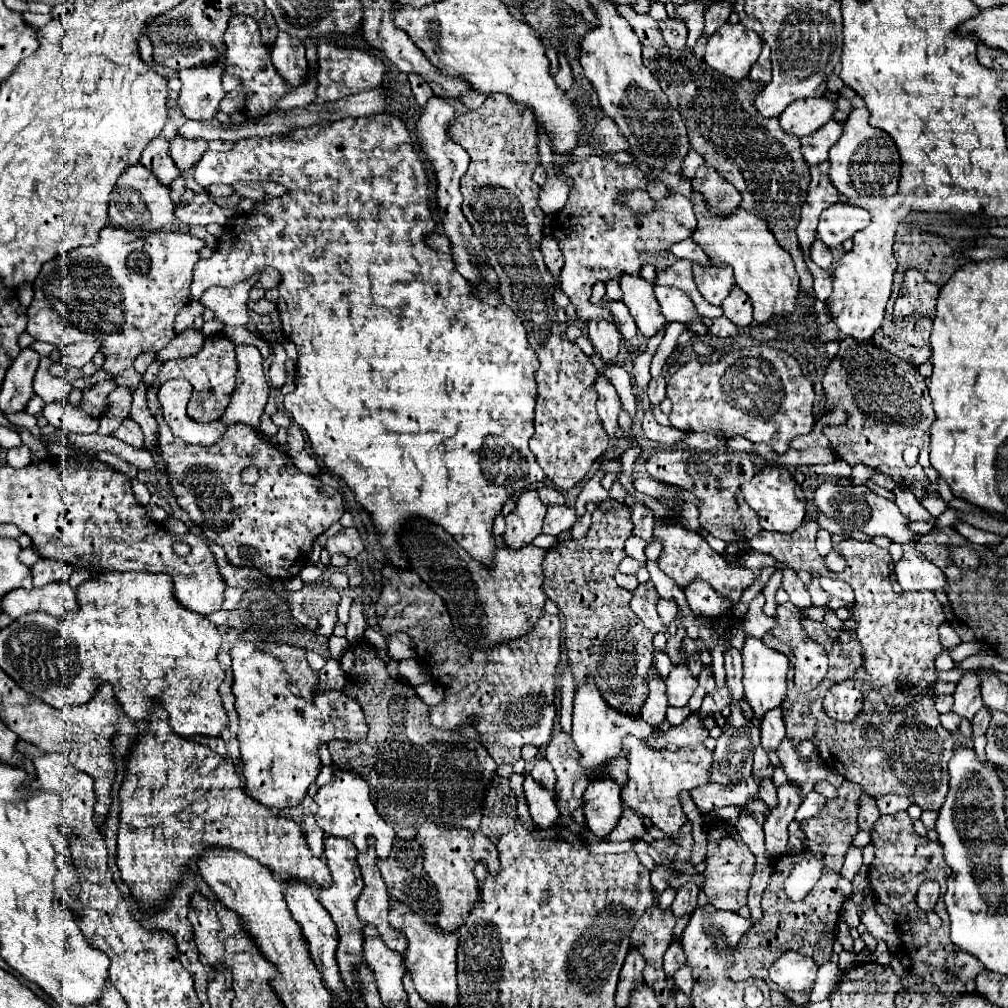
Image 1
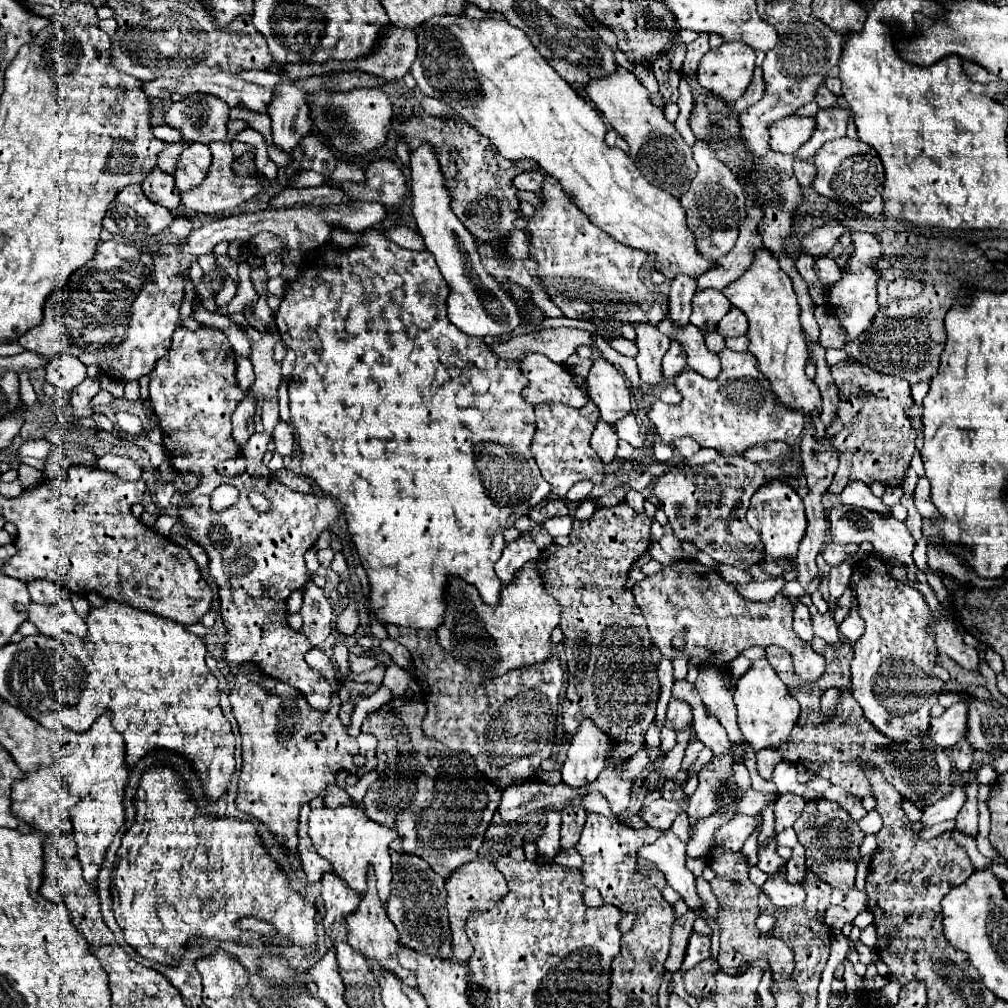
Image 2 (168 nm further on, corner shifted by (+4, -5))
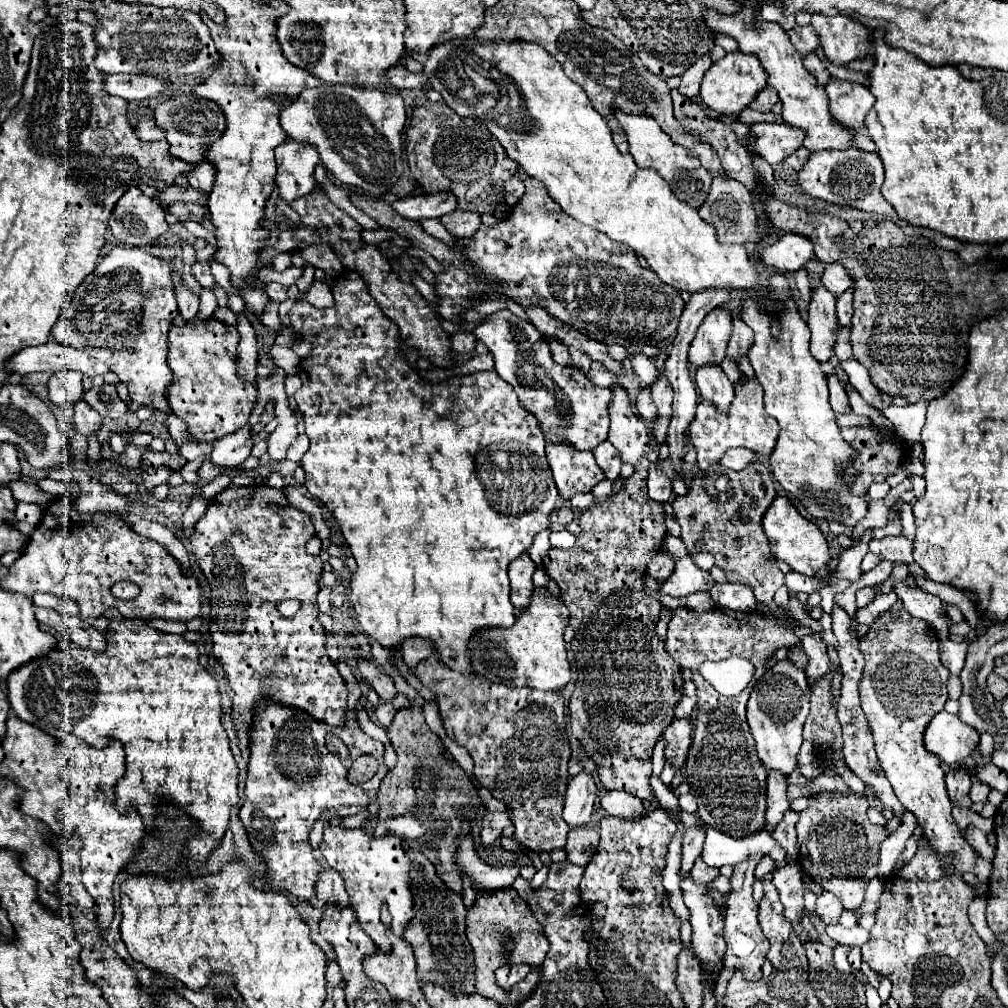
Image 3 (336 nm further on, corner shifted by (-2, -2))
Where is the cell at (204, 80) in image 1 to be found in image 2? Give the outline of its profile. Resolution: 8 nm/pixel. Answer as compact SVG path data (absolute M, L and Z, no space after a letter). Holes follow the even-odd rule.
M199 93L191 97L173 103L171 109L165 111L165 123L181 133L181 141L185 145L191 143L209 145L213 141L225 139L229 107L223 101L217 101L217 97Z

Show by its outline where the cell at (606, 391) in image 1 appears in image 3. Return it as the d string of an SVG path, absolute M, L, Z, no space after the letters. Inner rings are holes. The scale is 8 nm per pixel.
M601 442L595 450L595 460L597 464L601 466L601 470L607 474L609 480L615 480L619 476L619 470L621 470L621 458L619 458L619 452L611 446L611 442Z

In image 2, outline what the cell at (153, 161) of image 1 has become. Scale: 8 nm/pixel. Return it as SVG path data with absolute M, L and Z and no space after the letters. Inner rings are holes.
M159 167L149 173L149 177L141 183L141 189L149 201L167 207L171 213L179 207L179 189L175 187L173 177L163 173Z

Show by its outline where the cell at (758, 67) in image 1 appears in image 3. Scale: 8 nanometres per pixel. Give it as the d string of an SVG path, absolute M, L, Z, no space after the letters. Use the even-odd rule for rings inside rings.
M765 86L765 90L761 90L761 92L757 94L755 102L751 102L749 108L757 110L757 112L769 112L771 106L773 106L777 100L779 100L779 96L775 94L775 90L773 90L771 86Z

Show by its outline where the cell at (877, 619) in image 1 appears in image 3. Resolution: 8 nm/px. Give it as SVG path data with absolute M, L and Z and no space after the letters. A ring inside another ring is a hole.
M897 602L891 610L875 618L869 632L859 640L859 648L865 656L865 670L859 682L861 704L875 738L879 764L899 802L917 816L923 826L923 834L931 840L941 858L945 858L947 852L955 854L953 868L949 868L949 872L973 872L979 882L987 882L993 862L975 858L975 850L967 846L967 840L951 816L953 806L947 798L941 762L923 746L923 730L927 728L927 722L931 722L931 718L939 714L947 702L949 670L939 660L939 640L935 632L927 622L905 612L901 602Z

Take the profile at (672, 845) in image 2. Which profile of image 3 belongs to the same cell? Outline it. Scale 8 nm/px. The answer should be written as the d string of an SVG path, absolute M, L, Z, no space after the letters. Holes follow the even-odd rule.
M691 874L681 876L681 890L685 906L691 912L689 922L693 926L693 952L705 968L719 972L723 966L721 958L725 954L721 910L709 896L707 886L697 884Z

